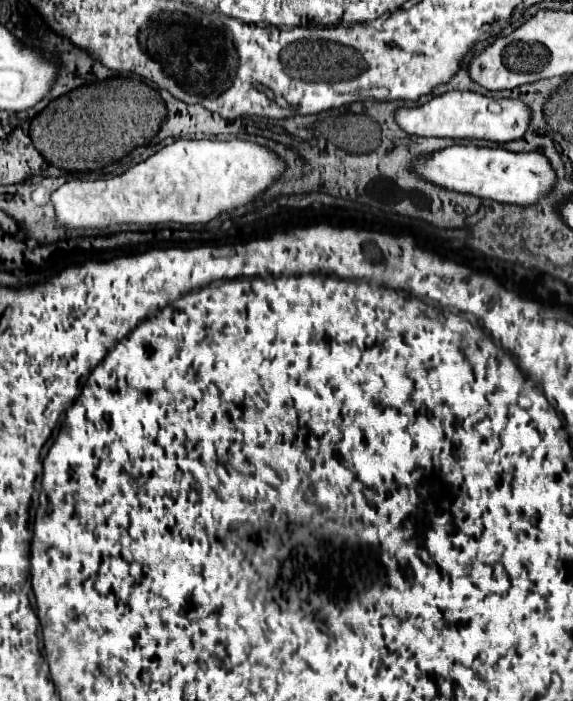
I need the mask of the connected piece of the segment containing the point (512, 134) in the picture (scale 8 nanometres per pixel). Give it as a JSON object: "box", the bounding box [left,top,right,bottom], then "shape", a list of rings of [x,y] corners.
{"box":[394,92,530,142],"shape":[[[444,92],[426,104],[408,108],[402,106],[394,112],[394,120],[406,134],[438,136],[438,138],[482,138],[492,142],[510,142],[524,136],[530,122],[530,110],[520,100],[486,98],[476,92]]]}

